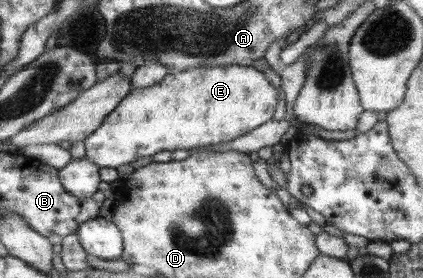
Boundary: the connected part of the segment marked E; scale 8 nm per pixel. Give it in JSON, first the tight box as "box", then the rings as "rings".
{"box":[83,66,278,168],"rings":[[[250,66],[199,67],[168,73],[158,84],[132,89],[104,123],[83,140],[85,158],[102,168],[117,168],[162,150],[192,150],[242,137],[265,125],[276,110],[278,90]]]}

